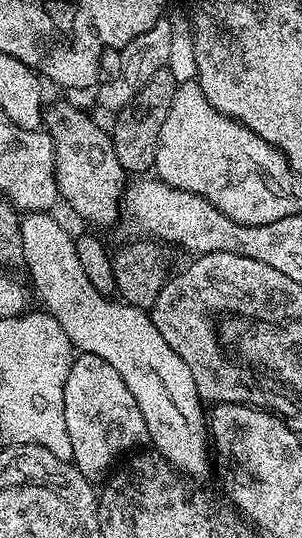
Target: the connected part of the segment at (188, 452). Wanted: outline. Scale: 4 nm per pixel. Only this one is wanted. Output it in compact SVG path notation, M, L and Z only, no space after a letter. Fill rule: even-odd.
M26 212L21 216L21 234L23 236L23 254L25 255L24 271L29 271L37 292L41 295L44 311L63 326L63 334L73 343L78 353L86 352L95 354L111 366L115 366L119 378L131 390L131 398L139 406L143 413L143 422L147 422L147 434L149 444L161 453L165 459L178 472L186 477L201 476L211 464L211 437L207 427L207 412L204 412L203 401L197 392L195 378L191 378L191 370L187 370L187 364L167 346L163 334L155 330L155 322L152 315L146 309L136 308L126 304L117 298L110 298L106 293L95 290L91 286L91 278L83 270L79 263L76 239L56 220L56 215L47 212Z

